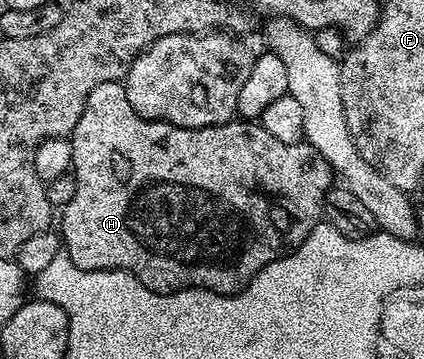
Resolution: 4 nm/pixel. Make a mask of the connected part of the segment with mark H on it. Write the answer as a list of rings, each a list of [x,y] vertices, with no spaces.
[[[107,81],[106,83],[98,83],[94,87],[94,91],[90,91],[90,95],[86,99],[86,107],[82,111],[82,115],[77,119],[74,131],[70,134],[72,143],[72,168],[70,170],[73,177],[76,178],[76,186],[74,187],[74,199],[70,199],[70,203],[66,203],[62,209],[64,213],[59,214],[58,232],[62,238],[63,248],[68,254],[68,258],[75,263],[80,269],[86,271],[98,271],[99,269],[114,269],[122,273],[133,273],[134,276],[142,282],[146,288],[153,289],[155,293],[177,293],[179,289],[209,289],[212,293],[223,293],[231,295],[233,293],[241,293],[250,282],[254,279],[254,275],[258,275],[258,271],[262,271],[262,267],[266,267],[270,263],[274,263],[279,257],[286,253],[292,252],[297,245],[301,245],[308,236],[311,235],[315,225],[321,224],[322,214],[324,211],[324,194],[334,185],[334,174],[332,168],[326,163],[326,159],[322,159],[322,155],[318,155],[318,151],[312,145],[301,143],[299,145],[287,145],[286,143],[278,143],[278,139],[274,139],[274,135],[270,135],[270,131],[266,131],[259,123],[249,123],[244,119],[233,119],[225,123],[225,125],[211,125],[210,127],[202,127],[201,129],[183,129],[177,125],[171,125],[165,121],[151,121],[142,115],[138,115],[138,111],[134,111],[134,107],[130,107],[130,99],[126,95],[123,84],[118,81]]]

